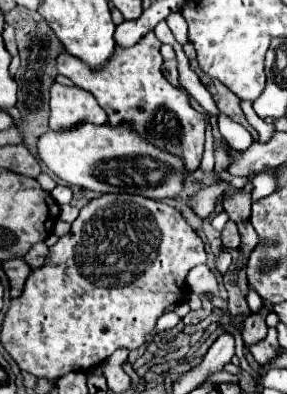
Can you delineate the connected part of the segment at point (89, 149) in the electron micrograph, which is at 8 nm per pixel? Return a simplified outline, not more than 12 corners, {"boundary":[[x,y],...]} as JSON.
{"boundary":[[129,123],[47,131],[37,153],[63,183],[175,199],[183,157]]}

